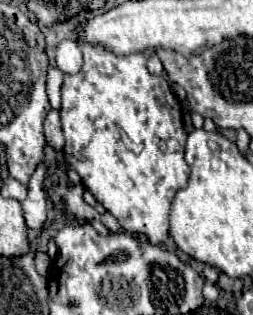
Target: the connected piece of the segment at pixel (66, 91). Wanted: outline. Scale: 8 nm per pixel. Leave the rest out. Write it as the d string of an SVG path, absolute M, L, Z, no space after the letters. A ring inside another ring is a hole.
M84 44L82 46L82 54L84 54L84 64L82 64L82 70L78 74L64 74L64 82L62 82L62 106L60 106L60 122L62 122L62 132L64 132L64 148L62 148L62 156L64 156L64 162L66 162L66 168L68 170L76 170L82 178L82 184L88 192L92 192L92 196L112 214L116 216L116 220L120 222L122 230L128 232L128 234L144 234L148 238L148 242L152 244L160 244L168 238L168 214L170 214L170 204L176 196L176 192L180 188L184 188L188 184L188 164L184 160L184 146L186 146L186 130L184 130L184 124L182 124L182 106L178 102L178 98L172 94L170 86L168 86L168 80L164 76L154 76L148 72L146 68L146 62L148 62L148 56L146 54L130 54L130 56L116 56L114 52L110 50L104 50L104 48L96 48L96 46L90 46L90 44ZM120 126L134 142L140 142L142 144L142 150L138 154L134 152L128 152L128 148L124 146L124 142L120 140L120 134L118 134L118 128Z

